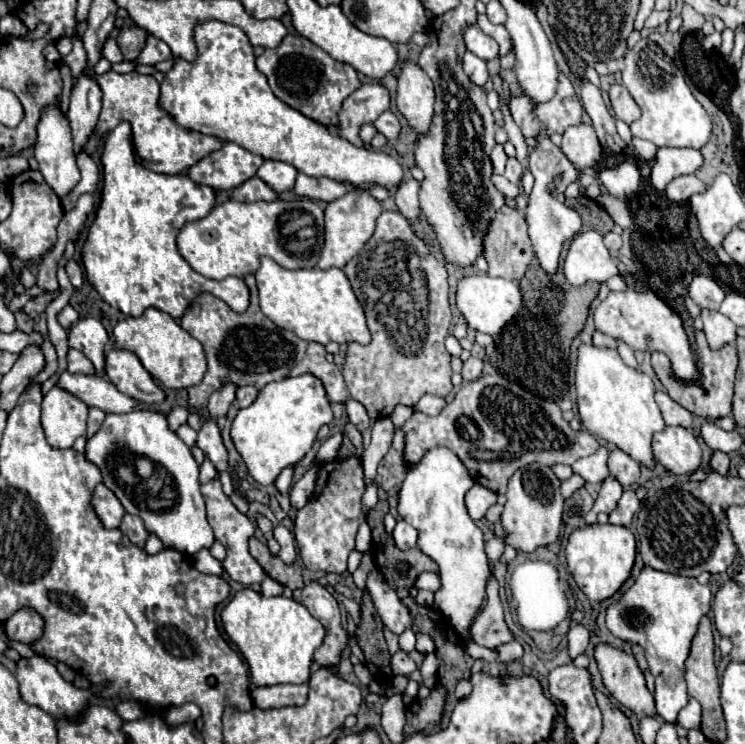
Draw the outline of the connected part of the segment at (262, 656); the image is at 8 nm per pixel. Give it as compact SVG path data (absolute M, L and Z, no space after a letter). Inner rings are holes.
M243 588L221 610L221 622L229 640L237 644L247 660L255 686L303 684L309 680L313 652L323 644L325 628L303 604L285 596L265 598L251 588Z

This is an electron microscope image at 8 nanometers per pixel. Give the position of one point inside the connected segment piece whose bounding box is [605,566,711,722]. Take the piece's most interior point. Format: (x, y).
(660, 612)

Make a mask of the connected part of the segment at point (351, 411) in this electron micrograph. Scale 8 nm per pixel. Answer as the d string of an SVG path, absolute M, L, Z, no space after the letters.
M349 398L347 400L347 414L349 414L349 420L359 428L359 432L363 432L363 430L367 430L369 426L371 426L371 418L367 416L367 410L363 408L363 404L359 404L357 400L353 400L353 398Z

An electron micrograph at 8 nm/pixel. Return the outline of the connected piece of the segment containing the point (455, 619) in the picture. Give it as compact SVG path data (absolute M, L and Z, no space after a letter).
M433 448L429 450L423 460L415 466L409 468L403 488L399 492L399 514L403 516L405 522L409 522L411 526L417 528L419 538L417 538L417 546L421 548L423 554L427 554L431 560L435 560L439 564L439 580L441 580L441 588L435 592L435 608L441 610L445 614L445 618L449 620L449 624L461 634L465 636L465 640L469 640L469 628L475 620L475 614L479 612L483 598L485 598L485 584L487 578L491 574L489 570L489 562L483 550L483 532L481 528L469 518L467 508L465 508L465 492L473 486L473 478L469 476L467 468L463 466L463 462L449 450L449 448Z

